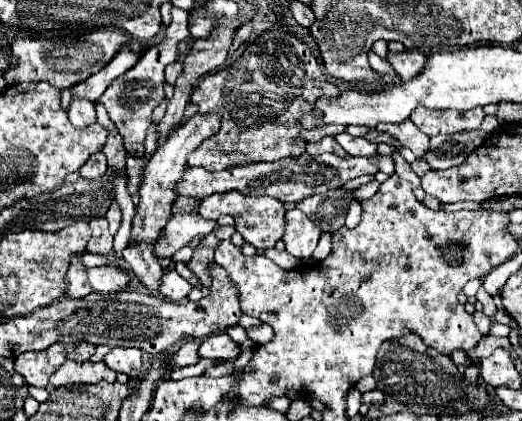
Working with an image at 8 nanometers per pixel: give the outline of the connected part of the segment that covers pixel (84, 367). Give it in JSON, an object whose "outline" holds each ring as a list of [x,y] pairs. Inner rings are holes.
{"outline":[[[66,362],[66,366],[60,366],[60,372],[52,376],[52,384],[56,388],[70,384],[98,384],[100,380],[116,382],[116,372],[110,370],[104,362]]]}

